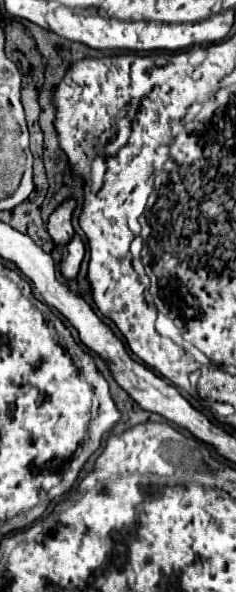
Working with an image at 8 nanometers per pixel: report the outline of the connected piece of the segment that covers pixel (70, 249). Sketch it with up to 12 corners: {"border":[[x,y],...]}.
{"border":[[80,236],[62,246],[62,274],[78,274],[84,244]]}

